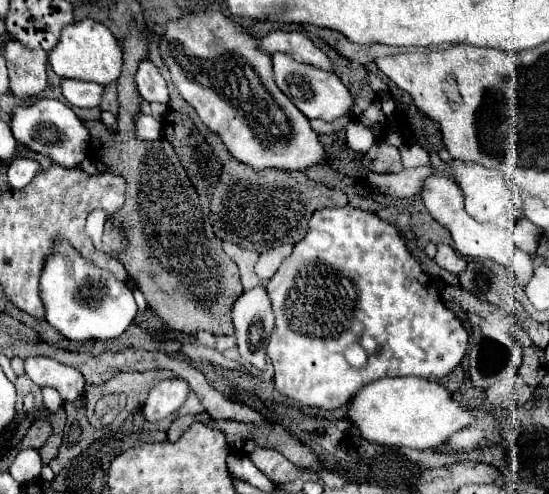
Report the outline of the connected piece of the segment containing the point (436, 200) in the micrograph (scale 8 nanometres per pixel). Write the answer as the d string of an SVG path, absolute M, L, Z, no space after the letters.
M432 176L424 182L422 194L420 198L424 200L426 210L442 224L450 230L452 238L454 238L454 248L466 256L466 258L488 258L494 262L504 264L504 254L510 254L512 248L516 248L516 244L512 242L512 230L490 224L490 222L478 222L474 220L466 210L464 210L464 196L460 186L456 186L456 182L448 176Z

